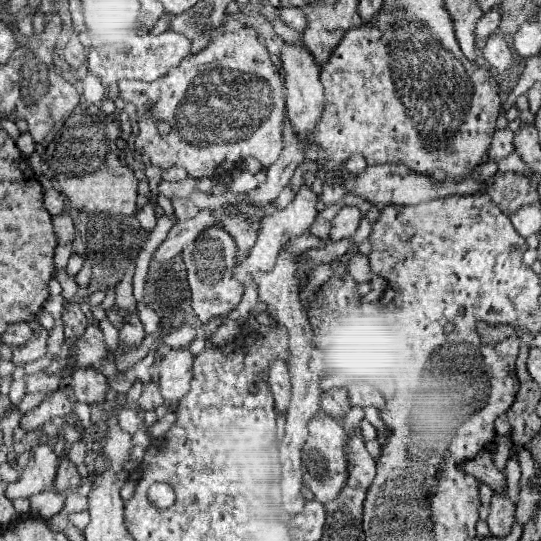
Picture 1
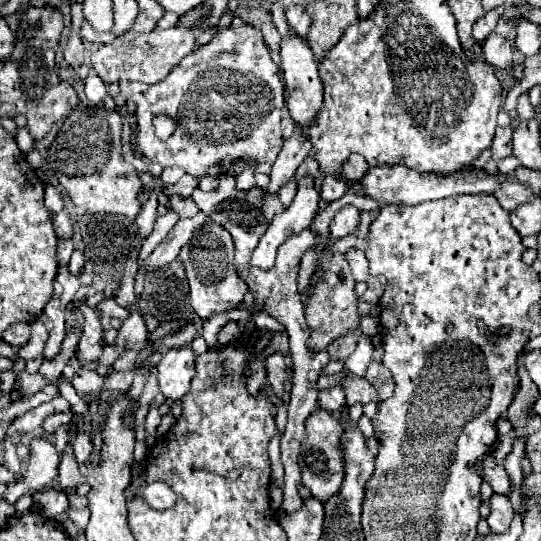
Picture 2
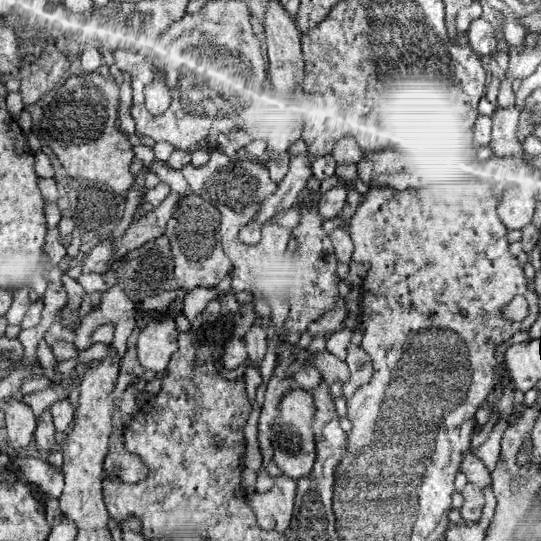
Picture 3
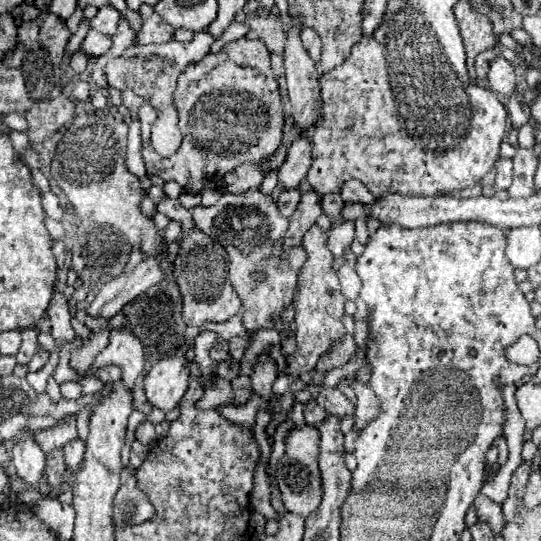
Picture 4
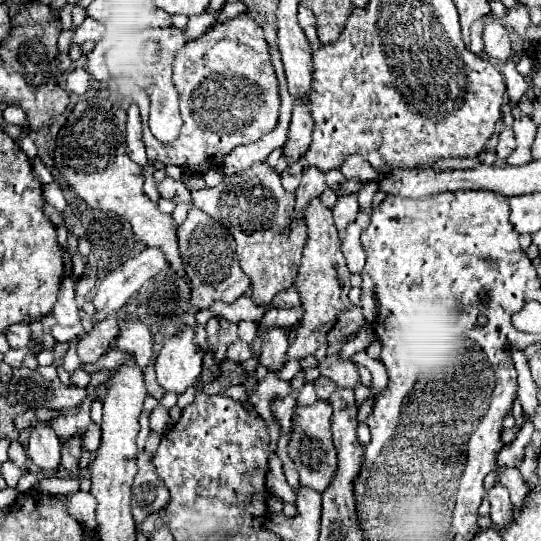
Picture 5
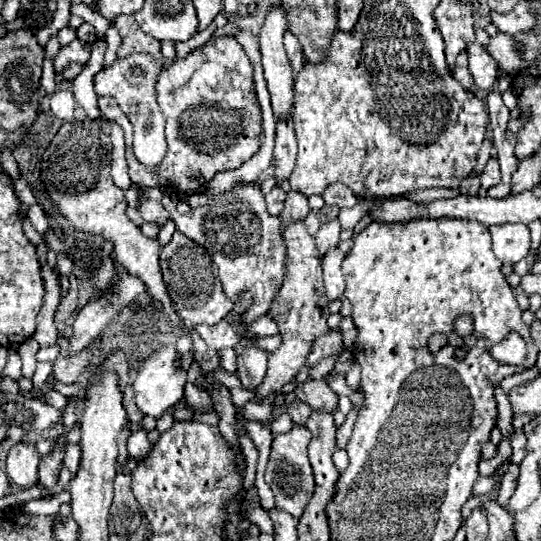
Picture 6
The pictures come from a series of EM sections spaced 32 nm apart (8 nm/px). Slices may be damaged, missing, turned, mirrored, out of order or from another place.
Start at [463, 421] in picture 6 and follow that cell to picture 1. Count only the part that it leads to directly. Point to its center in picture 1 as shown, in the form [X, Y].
[456, 260]

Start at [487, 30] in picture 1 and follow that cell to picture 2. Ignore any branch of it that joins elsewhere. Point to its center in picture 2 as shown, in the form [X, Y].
[487, 25]

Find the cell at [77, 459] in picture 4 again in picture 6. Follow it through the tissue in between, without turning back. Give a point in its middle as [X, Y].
[73, 455]

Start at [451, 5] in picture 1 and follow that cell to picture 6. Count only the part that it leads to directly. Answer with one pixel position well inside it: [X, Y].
[454, 19]

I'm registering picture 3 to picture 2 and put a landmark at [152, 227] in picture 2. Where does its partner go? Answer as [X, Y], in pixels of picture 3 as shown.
[140, 200]

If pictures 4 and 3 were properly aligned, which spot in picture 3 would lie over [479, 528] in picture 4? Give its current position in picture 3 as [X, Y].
[470, 488]

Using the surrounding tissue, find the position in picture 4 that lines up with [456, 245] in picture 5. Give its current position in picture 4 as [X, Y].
[451, 274]

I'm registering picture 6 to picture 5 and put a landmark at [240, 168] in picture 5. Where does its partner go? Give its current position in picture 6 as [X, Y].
[223, 194]

